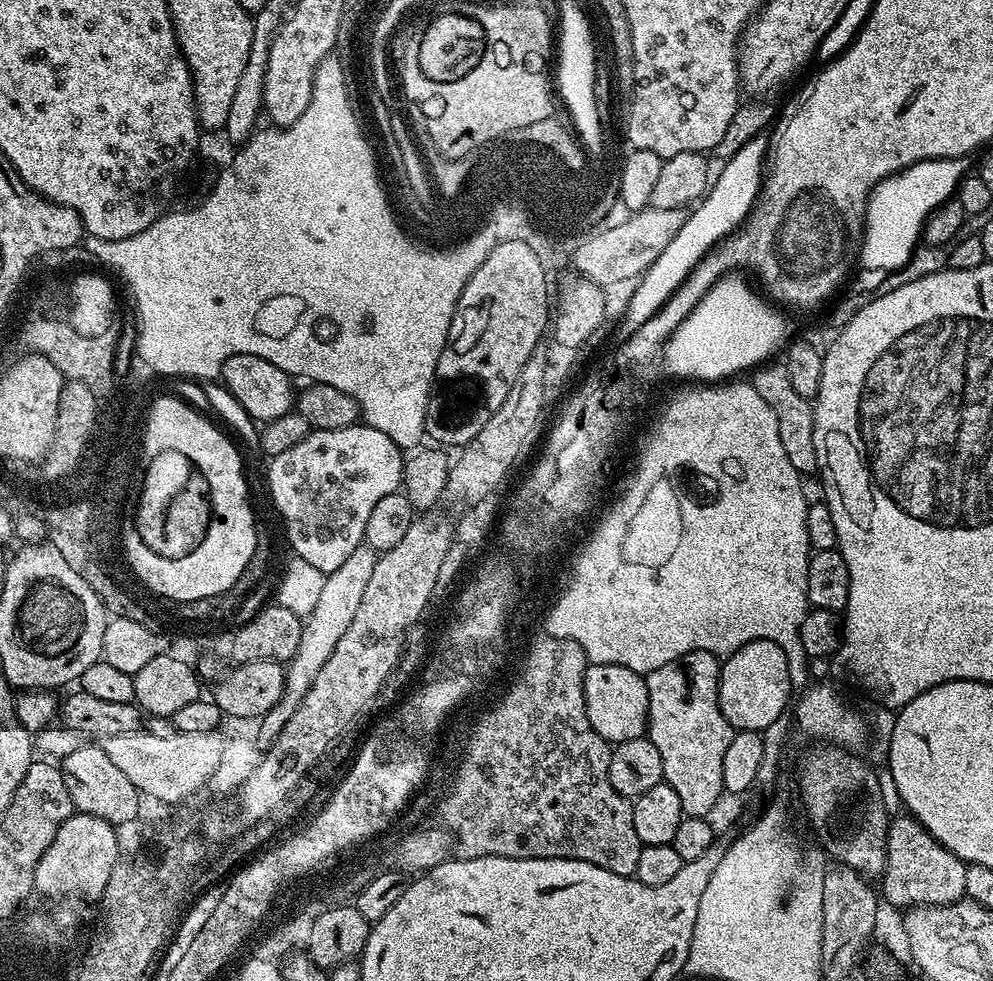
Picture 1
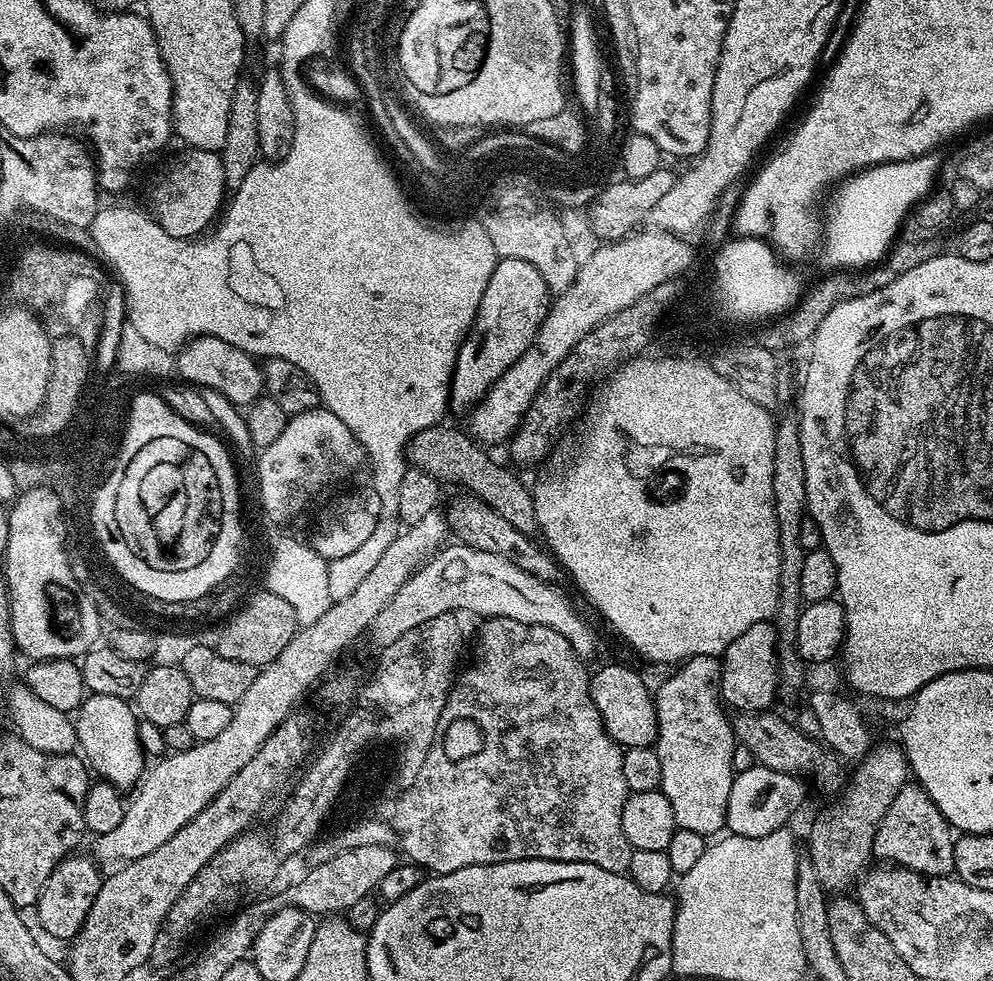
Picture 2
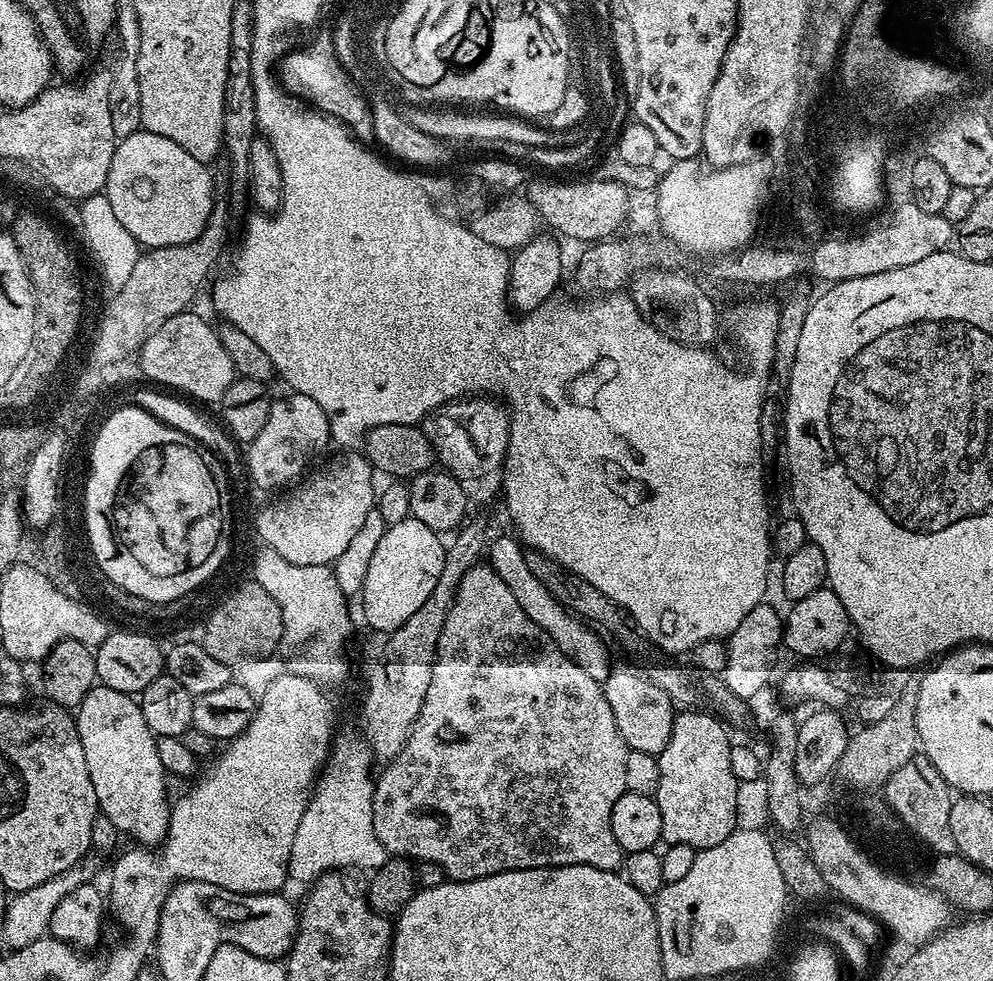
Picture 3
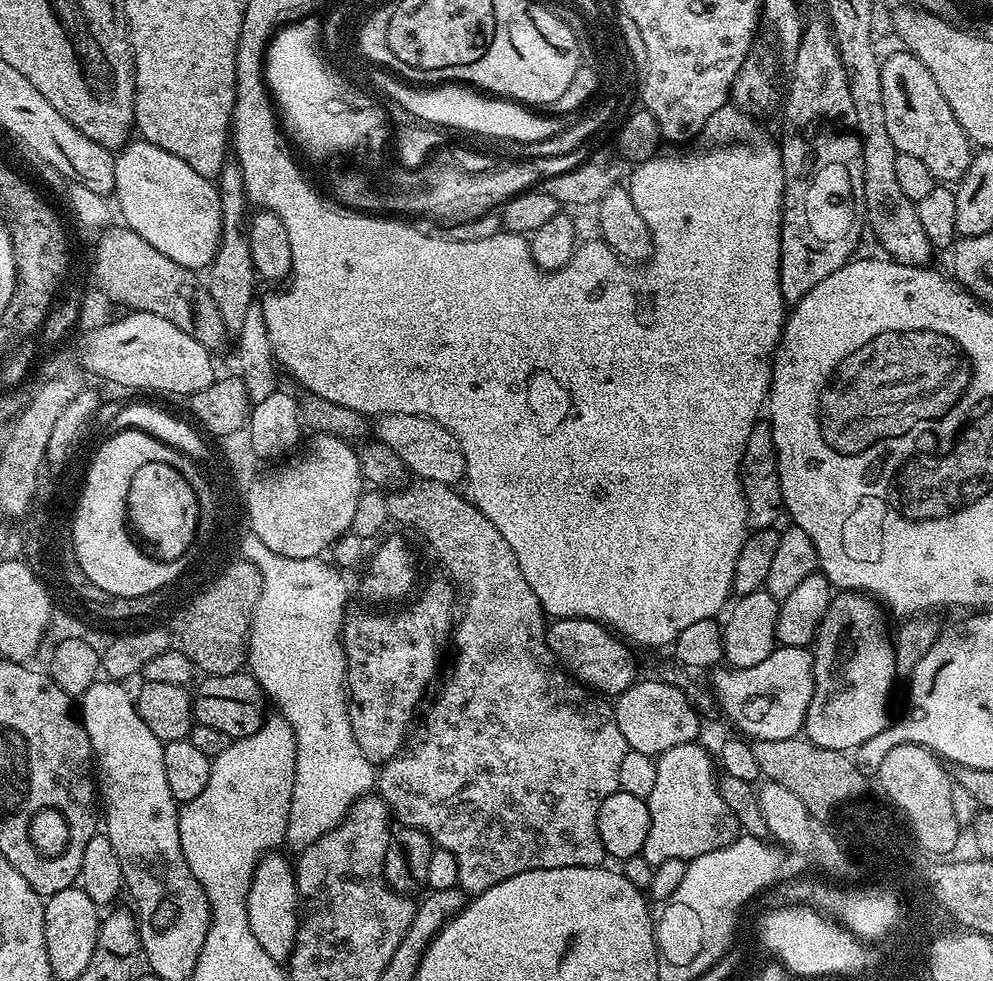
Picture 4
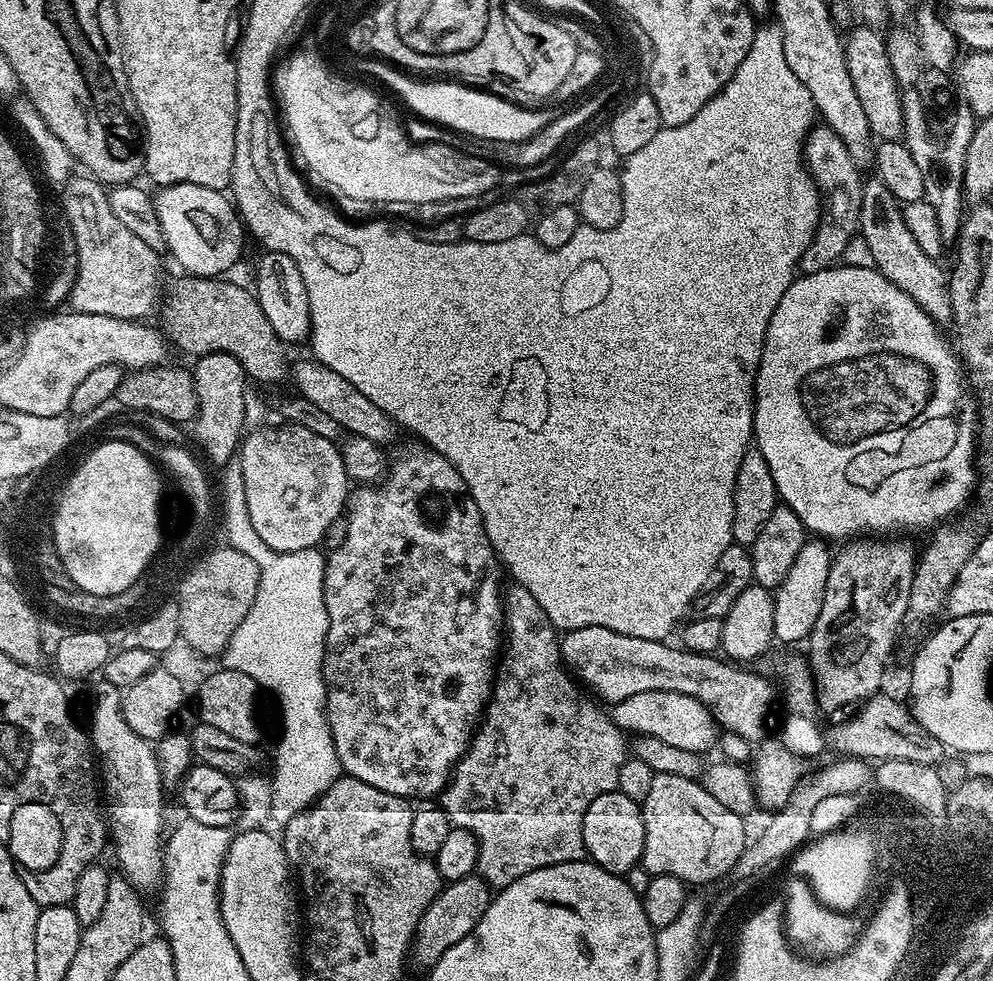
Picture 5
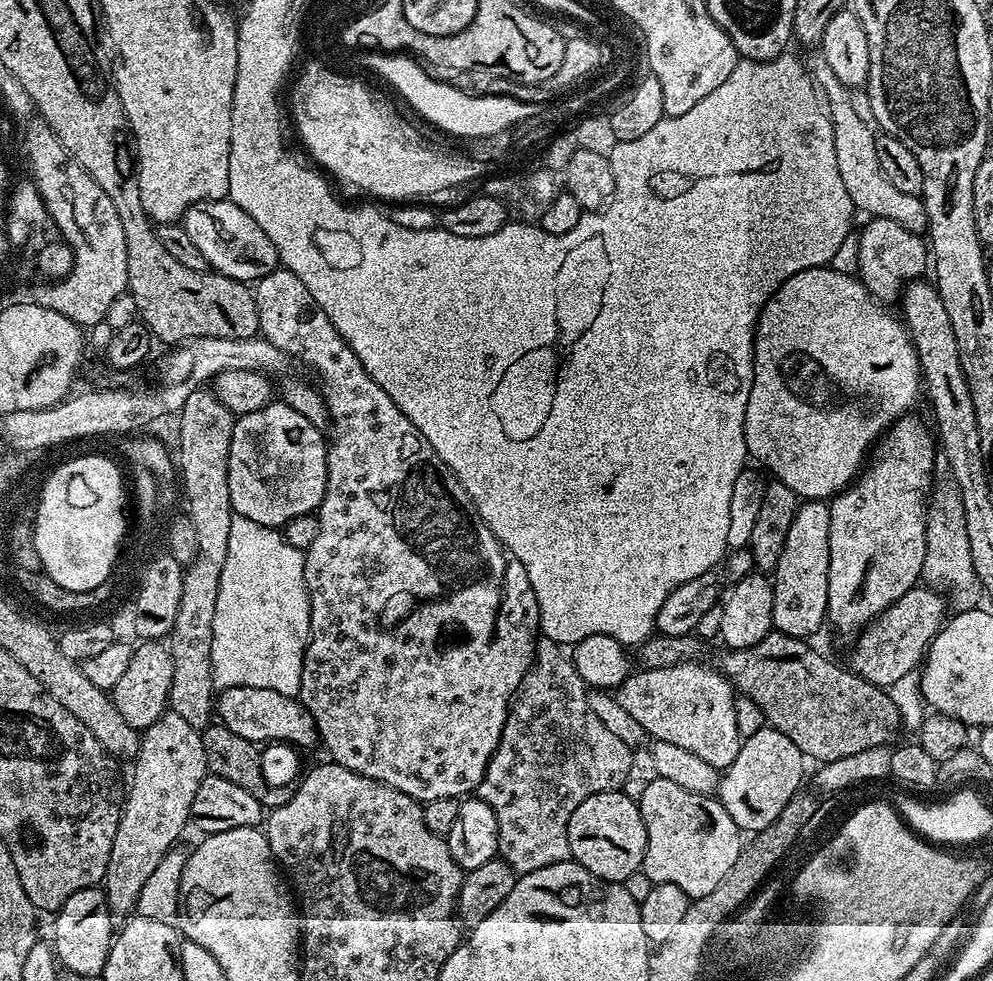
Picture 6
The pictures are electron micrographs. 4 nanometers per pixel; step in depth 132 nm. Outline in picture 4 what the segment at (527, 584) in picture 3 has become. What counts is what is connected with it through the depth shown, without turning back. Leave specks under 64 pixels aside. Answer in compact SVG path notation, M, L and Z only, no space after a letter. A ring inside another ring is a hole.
M559 617L547 627L547 644L557 661L579 683L606 696L624 693L635 683L638 674L631 652L622 643L617 635L596 620Z

